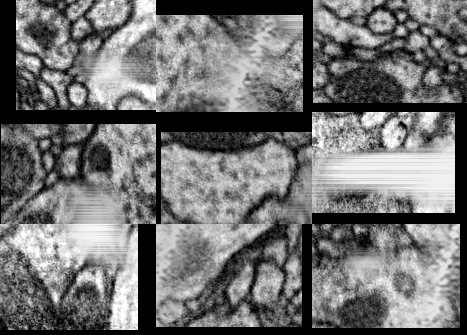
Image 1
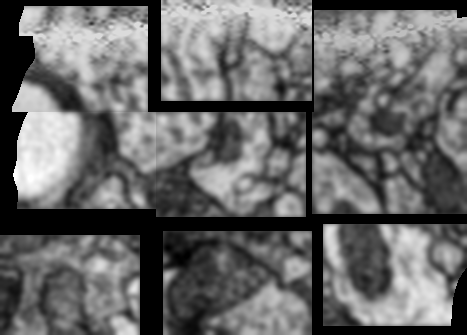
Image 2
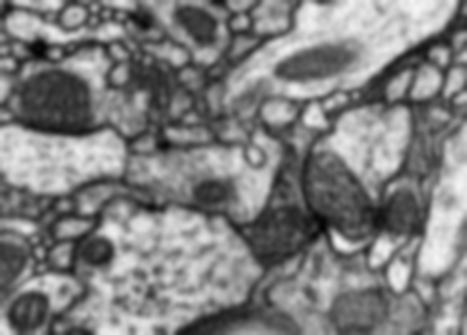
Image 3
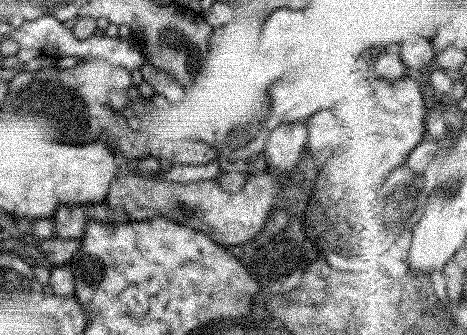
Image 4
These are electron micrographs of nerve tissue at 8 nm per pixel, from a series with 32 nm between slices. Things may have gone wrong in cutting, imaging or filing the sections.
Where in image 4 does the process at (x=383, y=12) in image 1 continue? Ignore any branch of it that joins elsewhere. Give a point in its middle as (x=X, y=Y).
(x=84, y=28)

